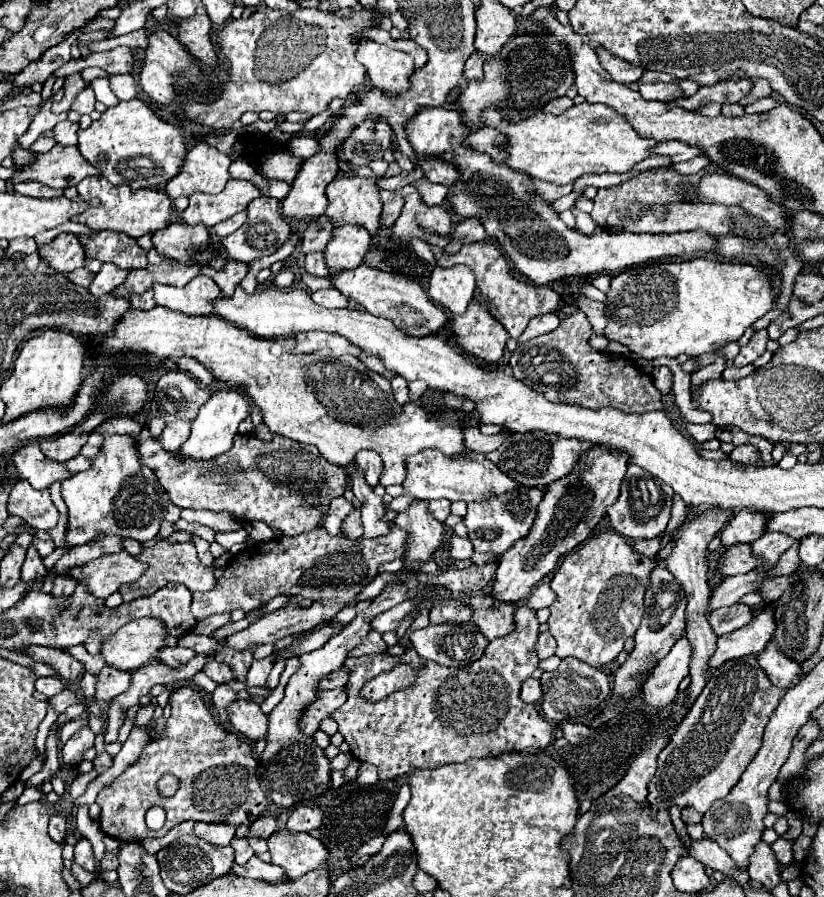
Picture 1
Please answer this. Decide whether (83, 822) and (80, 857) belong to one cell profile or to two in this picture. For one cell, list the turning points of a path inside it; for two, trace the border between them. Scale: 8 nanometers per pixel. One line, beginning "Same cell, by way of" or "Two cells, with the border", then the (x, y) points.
Two cells, with the border (78, 836), (87, 838), (92, 844), (94, 858), (97, 864), (97, 868), (95, 871)

